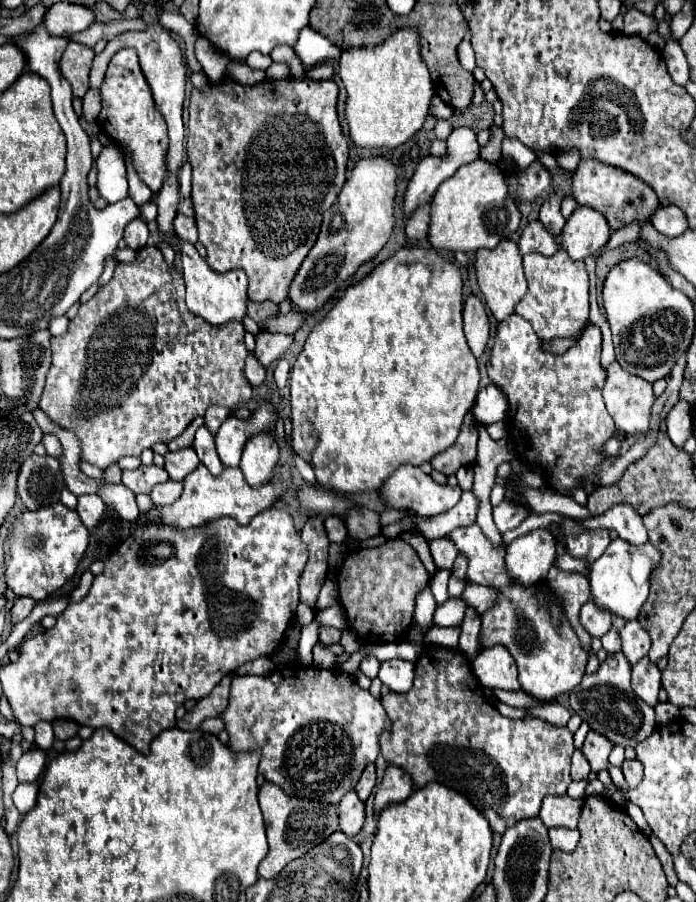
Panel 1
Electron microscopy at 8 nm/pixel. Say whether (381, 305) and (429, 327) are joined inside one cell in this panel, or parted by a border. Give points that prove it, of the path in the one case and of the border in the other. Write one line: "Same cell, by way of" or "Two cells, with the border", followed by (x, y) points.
Same cell, by way of (414, 311)

